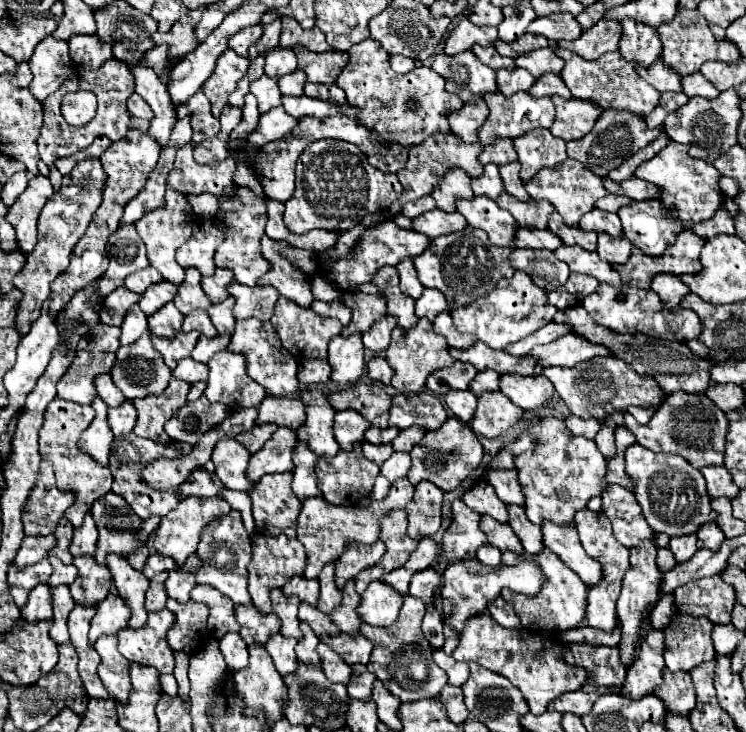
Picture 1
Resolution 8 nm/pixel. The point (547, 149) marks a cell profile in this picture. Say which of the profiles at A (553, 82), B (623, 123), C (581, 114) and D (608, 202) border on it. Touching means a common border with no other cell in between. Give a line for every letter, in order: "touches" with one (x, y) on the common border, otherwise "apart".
A: apart
B: touches (566, 150)
C: touches (557, 136)
D: apart

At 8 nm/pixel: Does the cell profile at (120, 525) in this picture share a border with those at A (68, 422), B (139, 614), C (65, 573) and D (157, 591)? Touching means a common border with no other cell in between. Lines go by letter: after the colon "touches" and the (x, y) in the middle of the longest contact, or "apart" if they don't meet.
A: touches (97, 498)
B: touches (114, 553)
C: apart
D: apart

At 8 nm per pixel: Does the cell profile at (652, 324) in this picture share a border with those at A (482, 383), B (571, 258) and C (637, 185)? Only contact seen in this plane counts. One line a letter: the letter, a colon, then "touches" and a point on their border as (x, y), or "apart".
A: apart
B: touches (611, 284)
C: apart

